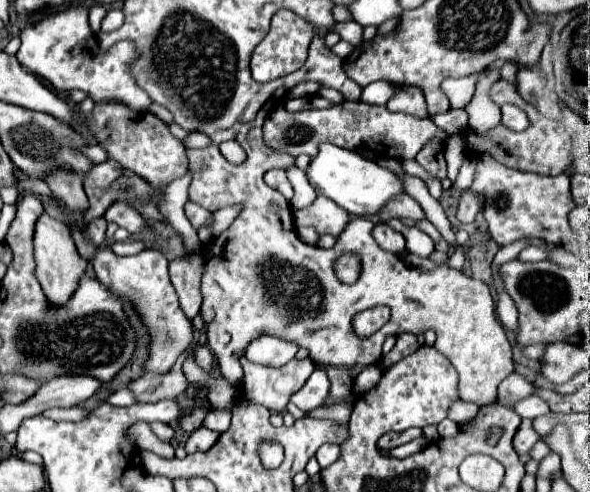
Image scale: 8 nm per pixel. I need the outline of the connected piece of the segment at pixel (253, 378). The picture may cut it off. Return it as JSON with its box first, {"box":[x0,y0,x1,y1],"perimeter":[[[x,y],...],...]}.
{"box":[237,356,315,412],"perimeter":[[[245,356],[239,358],[241,366],[243,366],[243,380],[237,388],[237,398],[245,398],[251,404],[261,404],[265,406],[269,412],[285,412],[289,398],[303,388],[303,384],[307,382],[307,378],[313,374],[315,364],[307,358],[307,360],[297,360],[293,358],[291,362],[287,362],[285,366],[279,368],[271,368],[271,366],[261,366],[261,364],[253,364],[249,362]]]}

